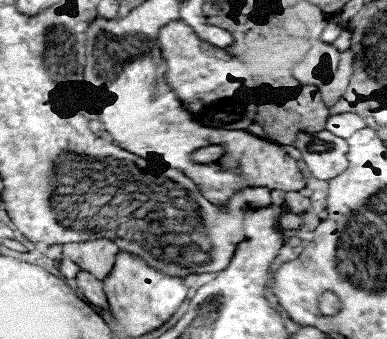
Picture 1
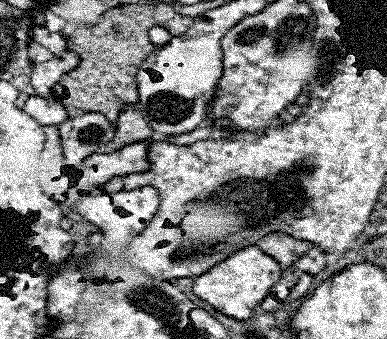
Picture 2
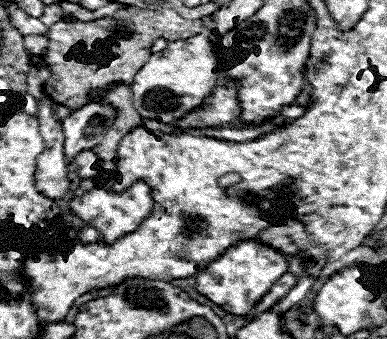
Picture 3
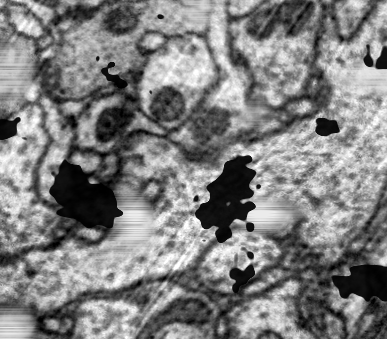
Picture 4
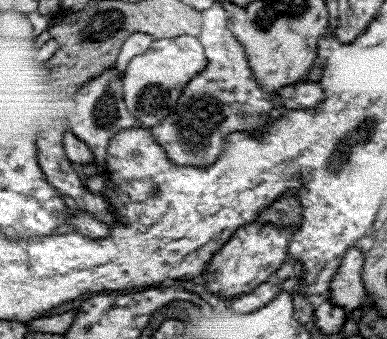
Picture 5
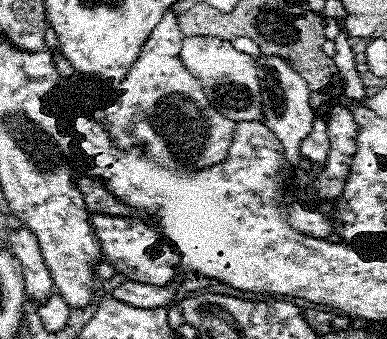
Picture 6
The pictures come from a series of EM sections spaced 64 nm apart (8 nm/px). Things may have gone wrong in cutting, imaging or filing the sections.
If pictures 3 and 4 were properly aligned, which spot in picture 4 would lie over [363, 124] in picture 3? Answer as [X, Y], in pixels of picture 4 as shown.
[369, 124]

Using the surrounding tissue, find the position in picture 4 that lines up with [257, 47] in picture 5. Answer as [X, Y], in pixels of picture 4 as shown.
[258, 50]

